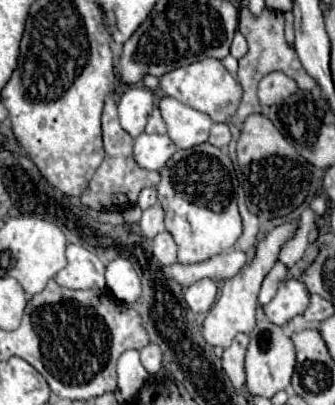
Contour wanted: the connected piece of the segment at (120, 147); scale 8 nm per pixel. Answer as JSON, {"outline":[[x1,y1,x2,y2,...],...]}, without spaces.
{"outline":[[110,94,106,98,104,104,104,114,102,114,102,134,104,134,104,162,100,164,100,168,94,172,90,186,86,188,86,192,80,196,82,204,94,210,116,210,116,212,124,212,126,208,136,204,136,198,140,194,140,190,144,186,156,186,160,182,160,174,158,172,148,172,142,170,140,166,136,166,136,162,132,160,132,144,134,140,128,136,128,132,124,132,120,128,118,122,118,112,116,112,118,100,114,94]]}

